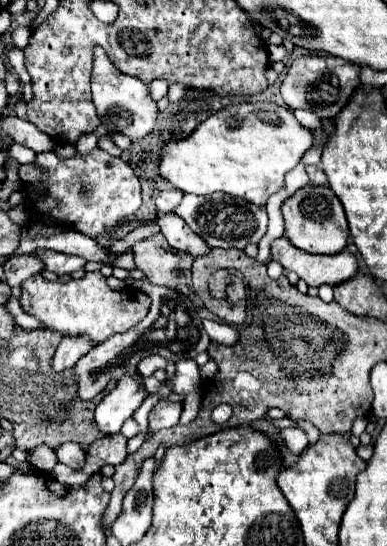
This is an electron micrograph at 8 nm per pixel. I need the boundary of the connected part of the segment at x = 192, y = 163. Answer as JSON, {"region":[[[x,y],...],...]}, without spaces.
{"region":[[[231,103],[197,125],[187,139],[167,143],[161,149],[157,169],[163,179],[183,193],[209,195],[223,191],[265,205],[269,195],[283,187],[285,173],[314,145],[313,133],[289,109],[269,113],[255,111],[251,103]]]}

